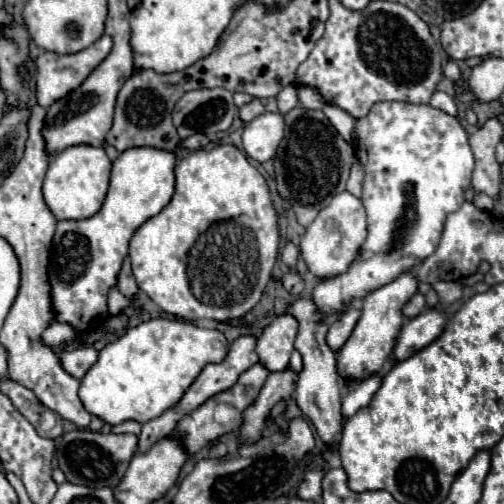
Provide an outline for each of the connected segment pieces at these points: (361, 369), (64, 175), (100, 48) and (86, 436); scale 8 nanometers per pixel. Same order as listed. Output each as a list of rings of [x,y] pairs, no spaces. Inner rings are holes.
[[[407,270],[401,276],[397,276],[395,280],[391,280],[389,284],[369,292],[363,298],[363,308],[361,308],[361,318],[353,330],[353,334],[349,336],[349,340],[343,344],[343,348],[337,352],[339,360],[337,360],[337,368],[341,376],[353,378],[353,380],[363,380],[373,372],[379,372],[385,364],[385,360],[393,354],[393,348],[397,344],[397,336],[403,324],[403,306],[409,302],[409,298],[417,292],[419,280],[417,276]]]
[[[71,146],[51,158],[45,182],[43,196],[49,210],[57,220],[81,220],[91,218],[103,204],[107,188],[109,188],[109,172],[111,160],[105,154],[103,146]]]
[[[103,34],[95,44],[91,44],[89,48],[85,48],[81,52],[75,52],[75,54],[61,56],[61,54],[55,54],[55,52],[43,52],[37,58],[37,76],[35,76],[35,82],[37,82],[37,102],[41,106],[49,108],[53,102],[61,100],[71,90],[79,88],[79,84],[91,74],[91,70],[109,54],[111,46],[113,46],[111,38],[107,34]]]
[[[71,430],[57,440],[59,468],[65,472],[69,482],[83,484],[89,488],[101,486],[117,488],[135,452],[137,452],[135,434],[99,434],[91,430]]]

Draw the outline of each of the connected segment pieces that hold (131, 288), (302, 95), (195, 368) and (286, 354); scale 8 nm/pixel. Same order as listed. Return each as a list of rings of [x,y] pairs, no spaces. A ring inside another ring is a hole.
[[[125,260],[123,266],[121,266],[121,272],[119,272],[119,276],[117,276],[117,288],[119,288],[119,292],[121,292],[123,296],[127,296],[127,298],[139,294],[137,282],[135,282],[135,278],[133,278],[133,274],[131,274],[131,264],[129,264],[129,260]]]
[[[297,84],[297,94],[299,94],[299,102],[305,106],[305,108],[311,108],[311,110],[321,110],[325,106],[325,100],[323,96],[317,92],[317,88],[313,86],[305,86],[305,84]]]
[[[165,318],[147,320],[99,352],[97,362],[81,380],[79,398],[89,414],[111,426],[125,420],[145,424],[177,404],[207,364],[217,364],[225,356],[227,340],[219,330]]]
[[[281,314],[277,316],[261,334],[257,340],[257,356],[259,362],[269,370],[277,372],[287,368],[291,352],[293,352],[293,342],[297,336],[297,320],[293,316]]]

